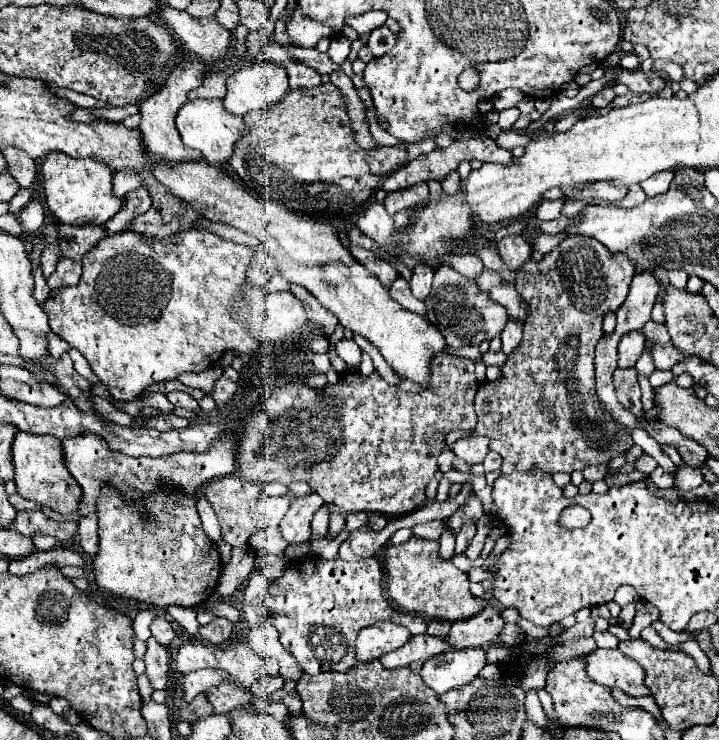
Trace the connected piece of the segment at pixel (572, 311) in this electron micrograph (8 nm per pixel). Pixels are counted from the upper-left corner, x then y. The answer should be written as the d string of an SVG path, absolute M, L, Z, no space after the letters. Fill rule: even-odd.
M581 235L563 239L543 257L543 261L527 261L517 269L515 289L527 305L523 341L501 367L503 377L497 381L485 381L475 395L475 413L479 421L473 435L485 435L491 439L491 451L497 451L503 457L503 475L513 471L531 471L533 467L551 475L583 471L589 465L609 463L615 455L627 453L633 445L629 429L615 425L595 399L593 361L595 345L603 337L603 317L617 311L625 301L633 275L633 263L625 255L613 255L599 241Z

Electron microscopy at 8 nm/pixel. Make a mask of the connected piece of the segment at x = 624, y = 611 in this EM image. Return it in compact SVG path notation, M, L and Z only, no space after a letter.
M625 605L625 607L621 607L621 613L619 613L619 617L617 617L619 625L621 625L623 629L631 629L633 619L635 619L635 605Z

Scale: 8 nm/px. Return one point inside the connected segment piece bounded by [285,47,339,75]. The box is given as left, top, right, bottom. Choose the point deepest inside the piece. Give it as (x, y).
(321, 63)

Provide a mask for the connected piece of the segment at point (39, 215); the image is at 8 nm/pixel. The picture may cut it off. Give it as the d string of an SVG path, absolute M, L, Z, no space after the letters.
M35 199L31 203L27 203L21 213L19 213L19 221L23 225L23 233L25 235L33 235L33 233L39 233L43 229L43 221L45 221L45 213L43 213L43 207L41 203L37 203Z

